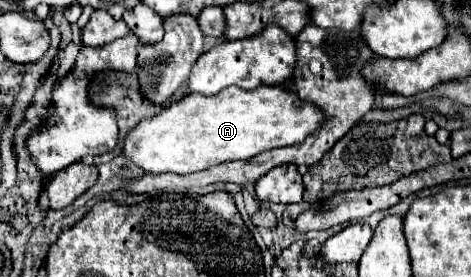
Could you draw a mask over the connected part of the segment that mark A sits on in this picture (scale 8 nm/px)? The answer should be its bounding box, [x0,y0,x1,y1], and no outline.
[124,86,322,174]

